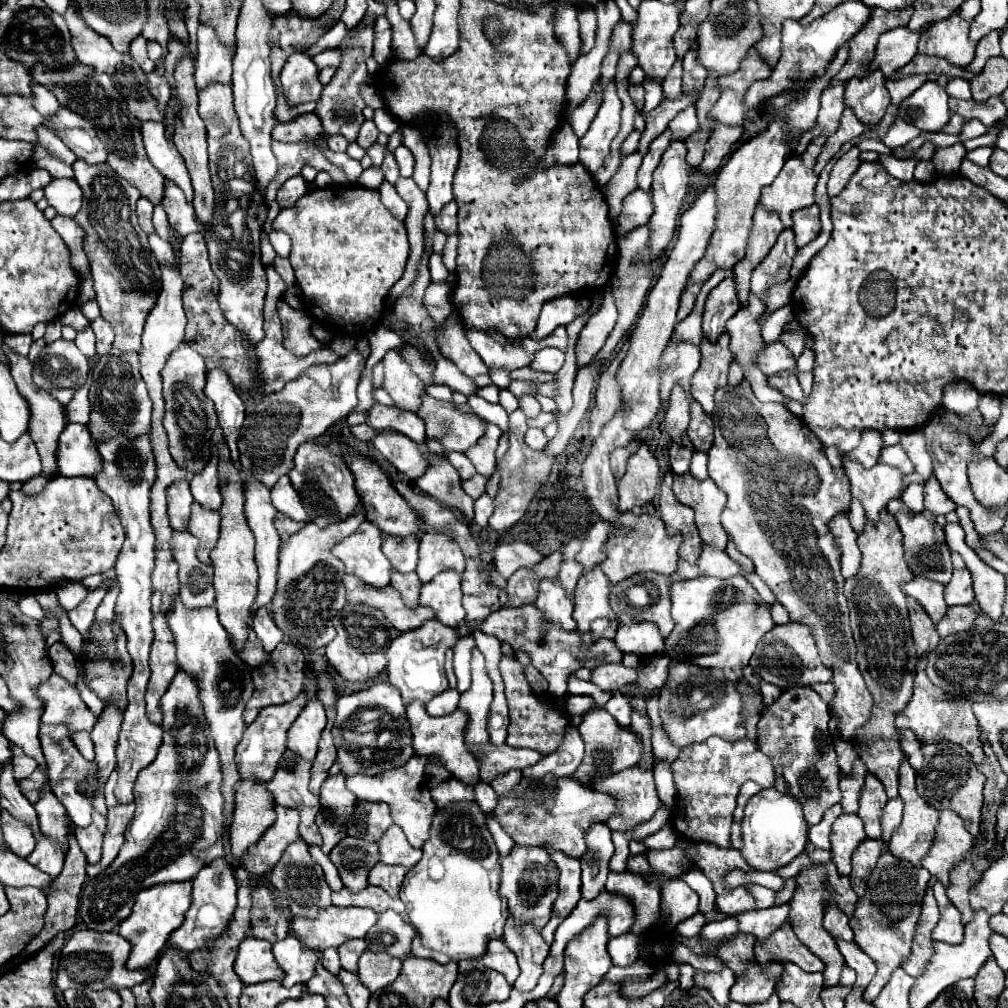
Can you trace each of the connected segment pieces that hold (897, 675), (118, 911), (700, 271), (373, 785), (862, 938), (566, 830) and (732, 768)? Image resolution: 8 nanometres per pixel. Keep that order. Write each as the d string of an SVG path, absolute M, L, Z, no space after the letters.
M881 511L879 521L867 519L863 531L857 535L857 547L859 547L863 559L861 559L859 571L853 577L845 579L845 597L849 601L849 611L851 611L851 629L853 629L855 645L857 645L859 671L865 677L867 689L871 691L871 695L875 699L875 713L873 713L871 723L867 723L865 729L857 731L855 745L859 745L857 753L859 753L861 761L865 763L867 771L871 775L877 775L877 779L885 785L887 797L897 797L899 767L905 761L907 755L901 749L899 733L897 733L897 727L895 727L893 721L905 709L905 705L911 699L911 687L913 687L915 665L917 665L917 653L915 653L915 645L913 645L913 637L911 637L911 625L909 625L909 611L907 611L907 601L905 601L905 595L901 591L901 585L909 583L913 579L913 575L911 575L905 559L903 559L901 531L897 527L897 521L887 511Z
M177 671L173 683L161 697L163 711L163 743L155 761L145 767L135 783L135 817L125 833L125 847L121 847L117 859L97 877L87 879L81 891L81 917L89 929L115 931L117 923L125 919L133 907L133 899L139 891L159 883L183 883L191 881L201 867L213 859L225 857L225 813L221 795L221 761L211 737L209 721L205 719L199 701L199 683L187 671Z
M771 119L767 125L767 131L761 131L759 135L751 137L749 141L741 143L739 149L727 159L725 167L717 173L717 223L715 231L711 235L709 247L703 255L703 259L695 265L695 269L689 275L689 285L699 283L703 285L705 279L717 269L725 267L731 269L737 261L745 257L745 247L751 235L751 217L755 211L755 205L759 201L761 189L765 185L771 185L775 177L779 175L781 167L785 165L787 157L791 155L791 149L787 145L787 131L783 119Z
M415 755L399 769L381 771L377 775L365 775L365 773L345 775L347 789L351 793L355 793L359 799L383 801L383 803L389 805L393 821L403 829L407 841L417 849L421 849L423 843L429 839L431 821L433 821L435 811L437 811L437 807L435 807L435 803L429 795L429 785L427 785L427 779L425 779L425 765L427 765L427 757Z
M889 851L881 855L877 861L871 877L867 879L865 895L857 901L855 915L851 917L849 925L855 933L855 943L875 961L877 973L873 981L863 991L863 1001L873 1003L879 991L889 981L891 973L901 967L901 963L911 953L911 943L915 937L917 919L921 913L921 899L927 889L929 873L925 869L913 869L911 863L905 863L903 859L895 859Z
M553 775L541 781L521 779L511 797L501 797L495 815L503 829L513 837L517 845L541 845L553 843L559 851L581 857L585 853L585 833L593 823L607 823L617 811L617 797L583 787L571 777L555 779Z
M709 737L705 743L695 743L695 745L681 749L679 757L673 761L673 777L675 777L679 799L683 803L683 807L679 807L673 813L675 833L687 841L713 843L717 847L731 849L731 823L733 823L733 811L735 811L735 799L739 793L739 787L747 779L753 779L757 785L763 785L763 787L773 787L775 771L773 771L771 759L765 753L761 753L761 749L757 747L755 741L745 737L741 741L731 743L721 737Z

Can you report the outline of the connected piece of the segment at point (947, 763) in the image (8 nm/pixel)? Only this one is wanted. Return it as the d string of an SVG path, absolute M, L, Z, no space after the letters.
M941 741L941 743L923 745L923 753L925 753L925 765L917 773L917 793L937 811L943 811L943 809L955 811L969 827L969 833L977 837L979 825L981 825L985 775L979 773L977 763L973 763L971 755L955 743Z

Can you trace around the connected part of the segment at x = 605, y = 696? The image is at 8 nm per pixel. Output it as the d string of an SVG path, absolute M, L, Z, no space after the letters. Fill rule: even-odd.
M569 675L569 693L571 695L591 695L595 701L597 701L597 705L605 705L607 701L609 701L609 697L611 697L611 693L603 693L595 683L589 683L589 681L581 681L581 679L577 679L575 675Z

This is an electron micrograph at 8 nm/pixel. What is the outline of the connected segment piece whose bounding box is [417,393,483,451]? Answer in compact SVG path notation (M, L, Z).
M427 393L421 395L417 415L425 421L427 437L437 437L447 451L467 451L483 431L483 419L477 415L463 415L453 403L437 401Z

